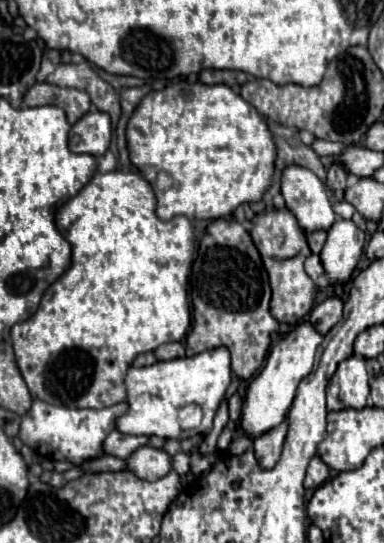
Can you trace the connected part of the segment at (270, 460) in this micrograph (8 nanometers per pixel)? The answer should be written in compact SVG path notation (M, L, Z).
M287 422L279 424L277 428L273 428L267 434L253 440L255 458L257 458L257 462L259 462L259 466L263 470L269 470L269 468L273 468L277 464L277 460L281 456L285 434L287 434Z

